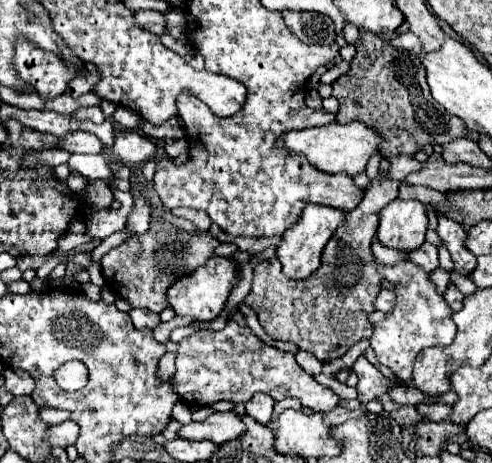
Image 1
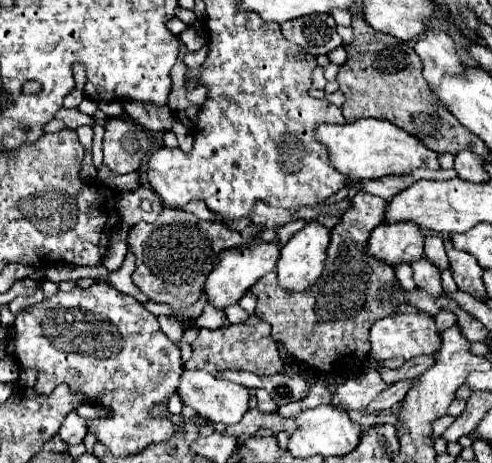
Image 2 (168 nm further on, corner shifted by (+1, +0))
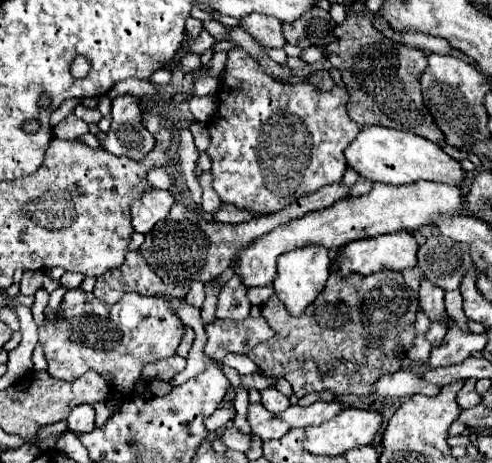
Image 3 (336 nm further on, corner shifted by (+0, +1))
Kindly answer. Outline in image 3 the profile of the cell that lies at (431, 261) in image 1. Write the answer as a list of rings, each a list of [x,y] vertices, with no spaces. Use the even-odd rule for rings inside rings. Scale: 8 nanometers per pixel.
[[[421,279],[421,289],[419,289],[419,305],[423,311],[429,315],[431,321],[445,321],[445,305],[443,305],[443,295],[445,291],[437,285],[433,285],[429,279]]]

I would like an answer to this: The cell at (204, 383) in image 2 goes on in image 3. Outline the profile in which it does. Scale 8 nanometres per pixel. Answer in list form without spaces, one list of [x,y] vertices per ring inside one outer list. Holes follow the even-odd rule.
[[[249,403],[247,421],[249,421],[253,433],[259,435],[263,441],[277,439],[291,429],[289,425],[285,425],[285,421],[281,421],[273,413],[269,413],[261,403]]]

